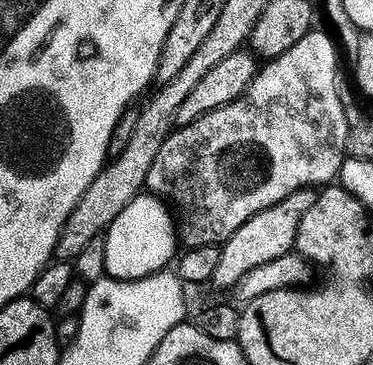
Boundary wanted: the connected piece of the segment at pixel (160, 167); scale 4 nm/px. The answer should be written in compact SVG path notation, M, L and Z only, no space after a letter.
M308 31L286 53L267 60L250 86L234 101L190 121L190 125L176 127L162 141L162 149L158 149L158 157L150 165L144 185L175 212L178 239L185 248L225 243L234 229L242 221L250 221L254 213L298 189L316 189L331 184L339 176L348 151L350 122L336 88L336 49L337 44L332 44L326 32Z

